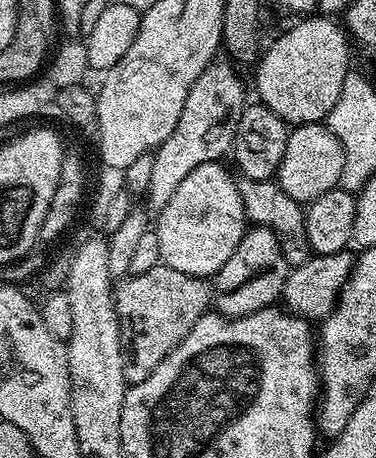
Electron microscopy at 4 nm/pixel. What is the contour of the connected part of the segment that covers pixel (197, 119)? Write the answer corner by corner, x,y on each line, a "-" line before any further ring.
217,59
208,64
198,79
194,79
194,87
190,87
190,95
186,95
186,107
182,107
182,115
178,115
178,124
154,151
154,171
151,172
146,194
149,210
158,211
166,207
166,203
170,203
170,195
178,191
178,183
182,183
194,167
229,156
238,131
238,119
242,119
246,104
244,81
236,74
235,68
237,66
231,60

